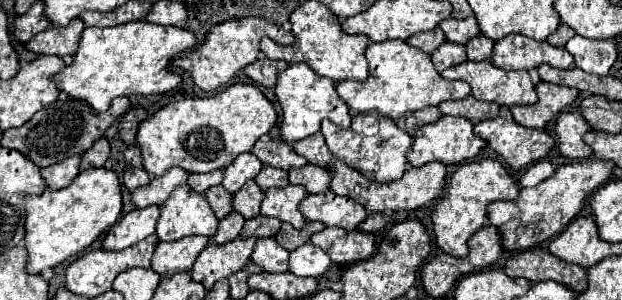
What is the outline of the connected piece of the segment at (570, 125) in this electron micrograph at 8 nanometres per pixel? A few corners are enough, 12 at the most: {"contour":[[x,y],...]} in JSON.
{"contour":[[578,111],[560,113],[554,129],[564,157],[588,159],[584,133],[592,127]]}

